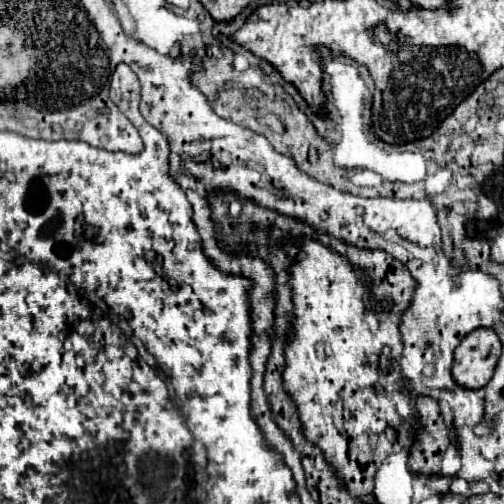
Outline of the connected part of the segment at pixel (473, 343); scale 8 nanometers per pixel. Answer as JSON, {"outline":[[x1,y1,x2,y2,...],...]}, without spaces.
{"outline":[[478,328,470,332,454,350,452,378,468,390,480,390,494,374,500,348,500,340,492,330]]}

